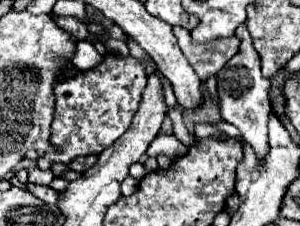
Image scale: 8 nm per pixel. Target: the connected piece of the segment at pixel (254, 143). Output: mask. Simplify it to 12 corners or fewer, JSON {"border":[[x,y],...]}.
{"border":[[246,26],[218,72],[222,118],[268,156],[270,80]]}

